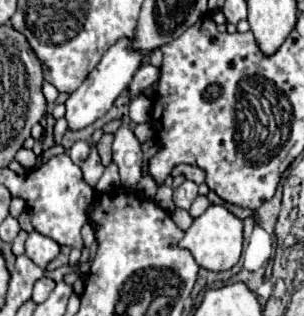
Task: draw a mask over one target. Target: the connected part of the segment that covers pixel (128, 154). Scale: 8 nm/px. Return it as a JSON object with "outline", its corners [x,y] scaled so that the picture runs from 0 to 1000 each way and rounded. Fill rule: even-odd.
{"outline":[[[398,396],[378,421],[372,446],[372,509],[391,522],[398,585],[444,592],[464,566],[464,528],[470,528],[470,478],[464,453],[431,415],[431,402]]]}

